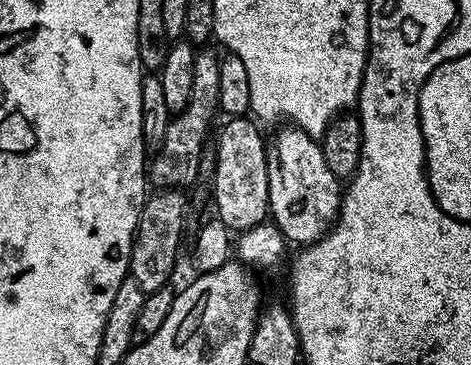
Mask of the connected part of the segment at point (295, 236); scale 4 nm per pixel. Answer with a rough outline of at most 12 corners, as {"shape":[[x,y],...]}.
{"shape":[[280,127],[268,212],[285,242],[313,245],[340,216],[342,181],[320,142]]}

